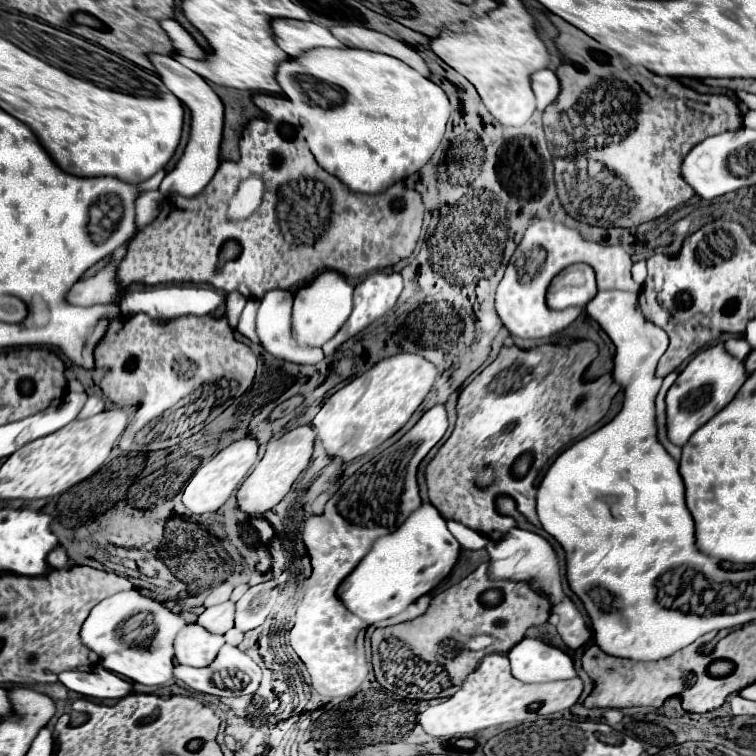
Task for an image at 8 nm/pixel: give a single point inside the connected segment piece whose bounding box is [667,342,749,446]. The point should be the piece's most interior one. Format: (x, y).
(710, 381)

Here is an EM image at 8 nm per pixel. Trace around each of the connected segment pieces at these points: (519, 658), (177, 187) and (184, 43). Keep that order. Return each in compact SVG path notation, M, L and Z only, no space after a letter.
M523 638L507 652L507 656L511 660L513 676L527 684L577 676L573 660L563 650L537 638Z
M147 54L151 64L155 66L161 82L191 110L191 136L185 146L185 152L177 166L163 178L159 189L165 197L172 195L193 198L203 192L203 188L209 184L213 174L217 172L219 166L219 144L221 144L221 132L223 132L223 104L219 96L211 90L211 86L191 72L189 68L181 66L177 60L171 56L163 54Z
M173 18L161 20L162 28L172 41L172 45L179 55L195 60L205 60L205 50L195 42L195 38Z

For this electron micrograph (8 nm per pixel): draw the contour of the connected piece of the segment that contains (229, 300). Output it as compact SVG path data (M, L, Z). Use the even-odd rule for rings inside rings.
M231 292L225 296L225 316L227 316L231 328L237 328L237 322L239 322L239 316L241 316L245 304L247 304L247 298L237 292Z

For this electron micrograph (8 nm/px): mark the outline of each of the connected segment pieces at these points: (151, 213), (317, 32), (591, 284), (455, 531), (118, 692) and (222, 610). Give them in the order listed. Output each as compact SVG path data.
M141 192L135 200L135 226L137 230L145 228L145 224L151 224L159 214L159 192Z
M279 18L271 22L273 38L277 46L289 56L299 56L305 50L317 48L317 46L329 46L329 48L341 48L343 44L335 40L327 28L315 24L315 22L301 22L301 20L287 20Z
M573 264L565 270L561 270L549 284L547 290L547 306L551 310L565 310L565 308L585 308L597 294L597 286L595 286L595 272L591 266L587 264Z
M449 520L449 522L447 522L447 528L449 528L449 532L451 532L453 536L457 536L457 542L459 542L459 546L461 546L463 550L479 550L479 548L483 548L483 546L487 544L487 538L485 538L485 536L477 534L475 530L467 528L467 526L461 524L461 522Z
M99 668L97 672L63 672L59 680L73 692L89 698L123 698L129 692L133 692L133 686L119 678L117 674Z
M229 600L225 604L219 606L211 606L207 608L201 616L199 616L199 624L213 632L213 634L225 634L229 628L233 628L233 612L235 612L235 604Z

